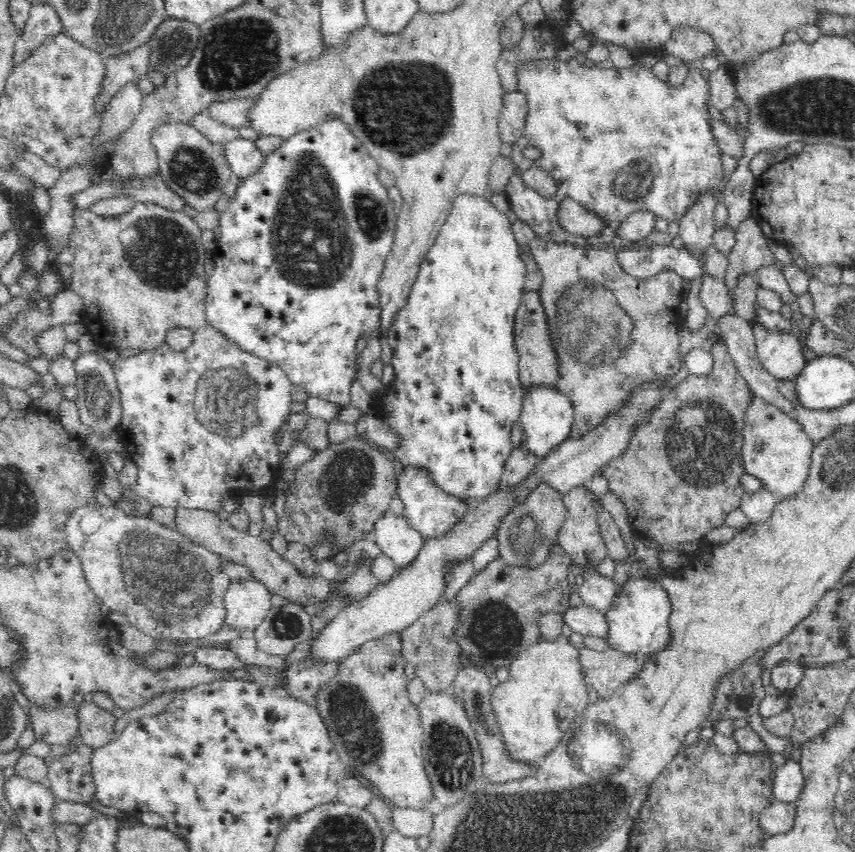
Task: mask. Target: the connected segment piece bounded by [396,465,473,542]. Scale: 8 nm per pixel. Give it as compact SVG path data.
M399 465L396 496L404 503L403 514L408 524L422 535L424 542L439 539L452 530L470 511L473 504L463 500L458 493L444 492L432 477L432 470L416 465Z

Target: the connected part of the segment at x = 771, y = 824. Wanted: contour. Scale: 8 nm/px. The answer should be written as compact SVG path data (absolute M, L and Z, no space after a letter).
M774 800L760 816L760 827L770 835L786 833L794 828L798 807L795 802Z

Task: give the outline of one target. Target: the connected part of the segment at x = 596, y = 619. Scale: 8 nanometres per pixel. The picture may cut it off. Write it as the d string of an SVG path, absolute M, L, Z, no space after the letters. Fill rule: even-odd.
M581 603L575 607L569 607L565 610L564 623L571 628L573 632L582 634L582 636L599 636L607 638L609 626L604 612L600 612L593 606Z

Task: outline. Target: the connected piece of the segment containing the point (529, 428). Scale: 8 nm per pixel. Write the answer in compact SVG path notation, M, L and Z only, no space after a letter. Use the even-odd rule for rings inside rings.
M530 387L523 395L518 420L524 436L521 444L529 454L536 455L539 460L547 458L571 438L570 430L574 419L574 408L568 396L553 388Z

